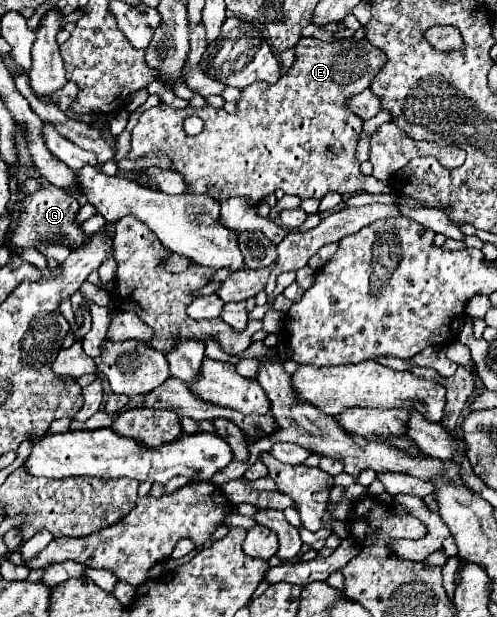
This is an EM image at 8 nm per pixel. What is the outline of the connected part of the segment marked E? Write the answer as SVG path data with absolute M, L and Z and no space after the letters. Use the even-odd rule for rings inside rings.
M312 36L300 38L300 40L298 40L298 46L296 46L296 62L294 62L292 70L290 70L288 74L284 74L276 84L254 82L252 86L248 86L248 88L242 92L242 100L238 102L238 110L236 110L234 114L228 114L226 110L218 110L218 108L212 108L212 106L204 106L204 108L192 108L192 106L188 106L188 108L184 108L184 110L178 110L178 108L172 108L172 106L168 106L168 104L164 104L164 102L160 102L158 106L146 110L146 112L140 116L138 124L134 126L134 134L130 134L128 160L138 160L138 158L146 156L148 152L162 152L162 154L166 154L166 156L172 160L172 168L170 168L170 170L178 172L178 174L184 178L184 182L188 184L188 194L204 194L204 196L210 196L210 198L214 198L214 200L218 200L218 202L224 202L224 200L228 200L228 198L232 198L232 196L246 196L246 198L250 200L248 206L258 206L266 194L272 194L272 192L278 190L278 188L282 188L286 194L296 194L296 196L300 196L300 198L318 198L318 200L320 200L324 194L328 194L330 190L332 190L332 192L338 192L338 194L360 194L360 192L388 194L388 192L392 192L392 186L390 186L388 182L380 182L380 180L374 178L374 176L364 176L364 174L360 172L360 162L354 160L354 156L356 156L356 144L358 144L358 138L360 138L362 130L360 130L360 120L358 120L358 116L354 116L354 112L350 112L350 110L346 108L346 100L350 100L350 96L354 96L354 94L366 90L366 88L372 84L372 78L374 78L374 76L380 72L380 68L384 66L384 62L386 62L386 54L384 54L382 50L374 48L368 40L356 42L356 40L342 40L342 38L338 38L338 40L332 40L332 42L324 42L324 40L318 40L318 38L312 38ZM188 116L198 116L198 118L204 120L204 130L202 130L198 136L188 136L188 134L182 130L182 122L184 122L184 118L188 118Z

